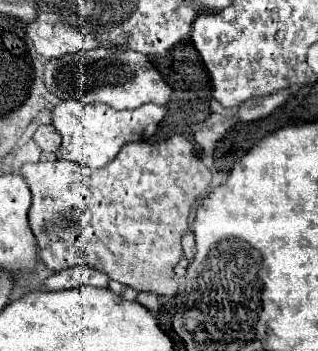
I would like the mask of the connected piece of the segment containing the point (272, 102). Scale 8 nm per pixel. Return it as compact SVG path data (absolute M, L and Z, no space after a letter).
M284 88L284 90L278 90L278 92L272 92L268 96L256 96L256 98L250 98L246 100L240 108L238 108L238 118L240 122L254 122L254 120L260 120L260 118L266 118L270 116L276 108L280 108L290 96L290 90Z

